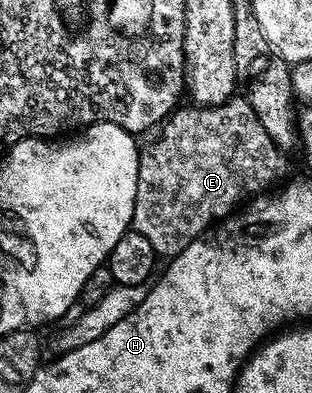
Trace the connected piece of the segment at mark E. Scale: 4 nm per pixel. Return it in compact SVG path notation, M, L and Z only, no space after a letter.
M233 95L229 101L223 101L220 105L191 108L192 109L183 109L183 107L177 108L175 112L159 126L158 132L155 134L155 136L157 135L156 142L154 142L148 150L145 148L140 155L138 187L136 188L136 198L134 199L134 215L132 216L131 228L135 230L135 232L146 235L146 239L150 239L150 243L154 247L156 254L164 259L175 257L176 254L181 253L195 237L201 236L205 231L211 230L217 222L229 216L229 214L239 206L236 205L239 201L244 203L253 195L263 194L265 190L267 190L264 188L284 169L285 154L276 146L274 139L270 139L270 135L266 135L266 127L262 127L262 123L258 121L258 115L254 115L254 107L250 107L247 97L243 95Z

